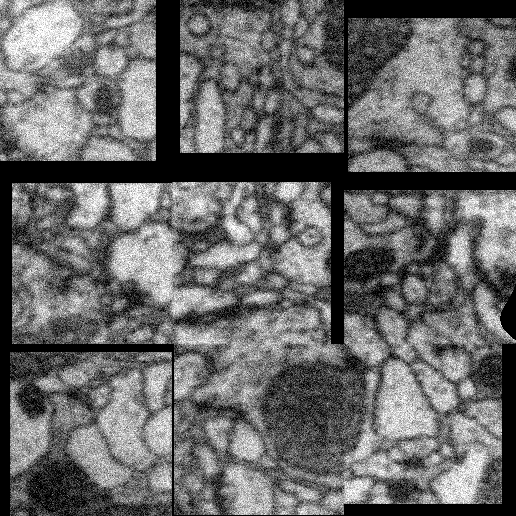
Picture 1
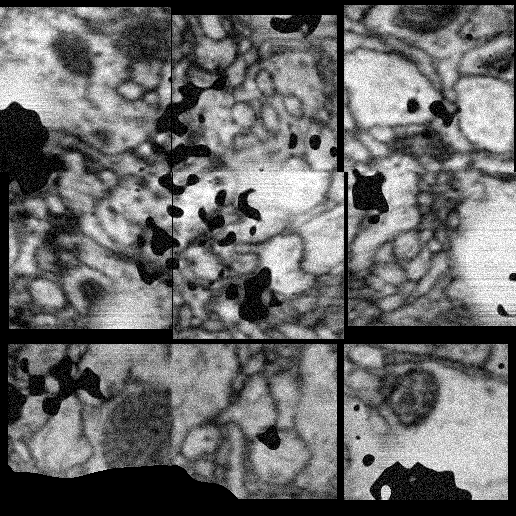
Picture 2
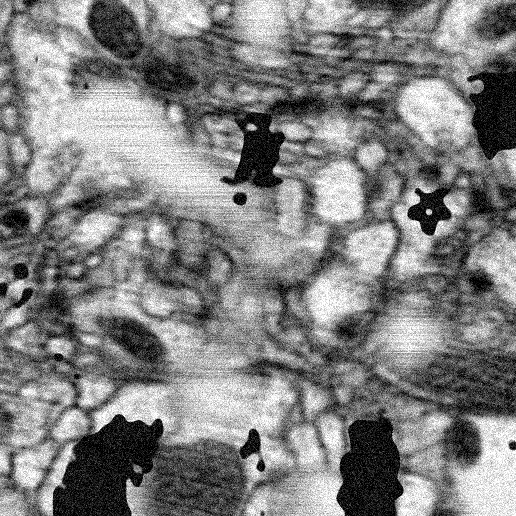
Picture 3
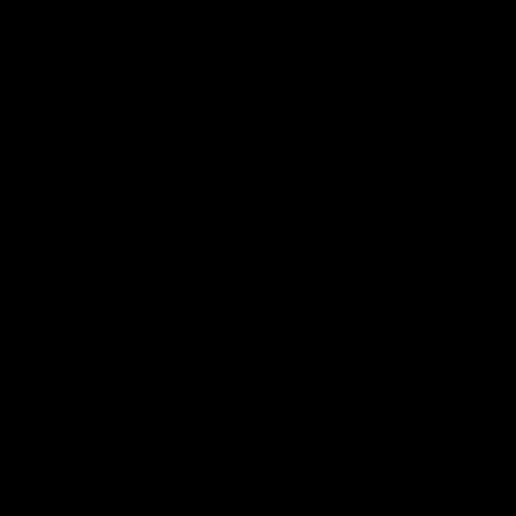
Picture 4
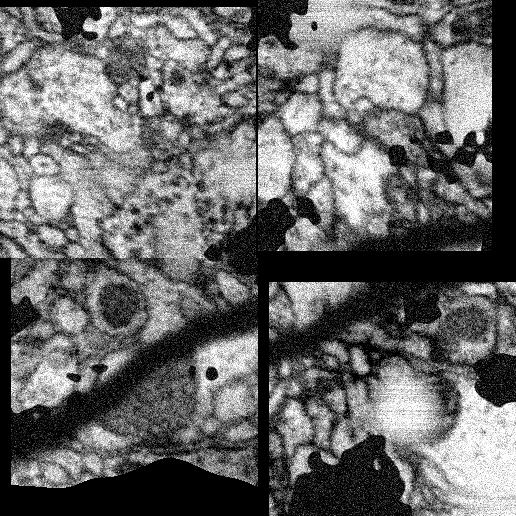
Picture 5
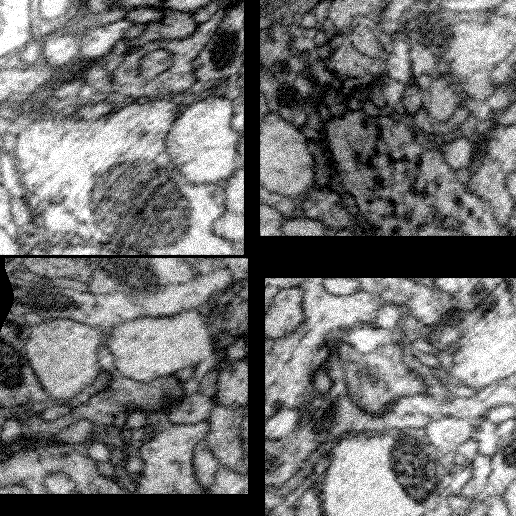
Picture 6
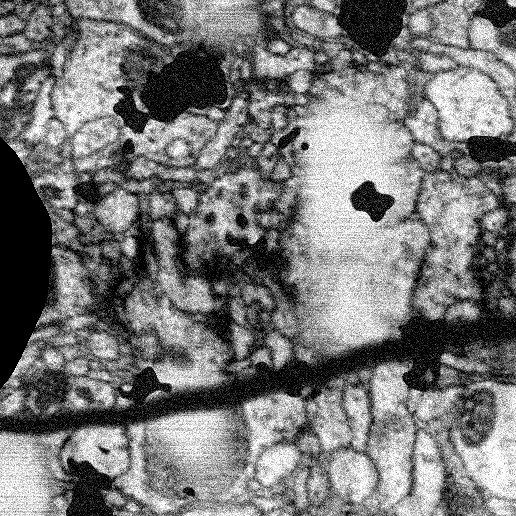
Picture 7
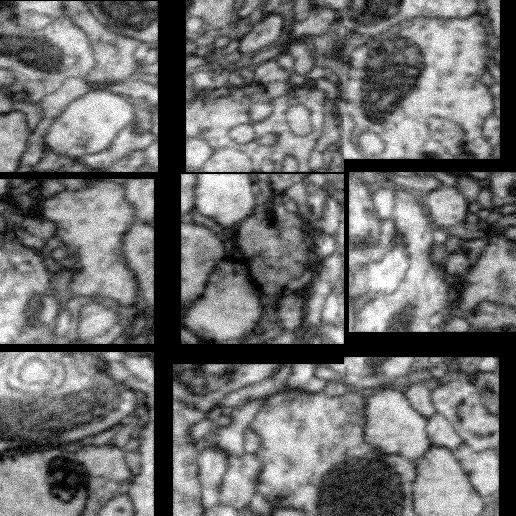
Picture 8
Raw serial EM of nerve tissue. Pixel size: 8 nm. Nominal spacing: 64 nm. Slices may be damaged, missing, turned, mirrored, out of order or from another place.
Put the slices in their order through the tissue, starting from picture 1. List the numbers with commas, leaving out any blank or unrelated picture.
1, 3, 8, 7, 2, 5, 6

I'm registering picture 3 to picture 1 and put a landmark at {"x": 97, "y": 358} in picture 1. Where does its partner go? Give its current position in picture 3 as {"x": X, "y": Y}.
{"x": 382, "y": 394}

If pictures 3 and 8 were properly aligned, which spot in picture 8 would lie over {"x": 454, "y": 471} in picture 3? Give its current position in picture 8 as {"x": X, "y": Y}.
{"x": 76, "y": 501}

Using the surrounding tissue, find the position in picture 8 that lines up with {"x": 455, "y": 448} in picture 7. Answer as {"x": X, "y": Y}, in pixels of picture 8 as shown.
{"x": 88, "y": 506}

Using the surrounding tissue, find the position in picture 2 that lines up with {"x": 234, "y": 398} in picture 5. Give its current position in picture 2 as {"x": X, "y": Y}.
{"x": 200, "y": 436}

